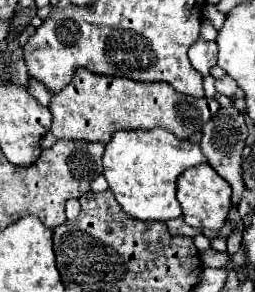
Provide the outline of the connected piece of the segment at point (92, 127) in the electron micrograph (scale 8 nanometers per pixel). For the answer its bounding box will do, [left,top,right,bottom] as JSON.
[41,69,221,149]

